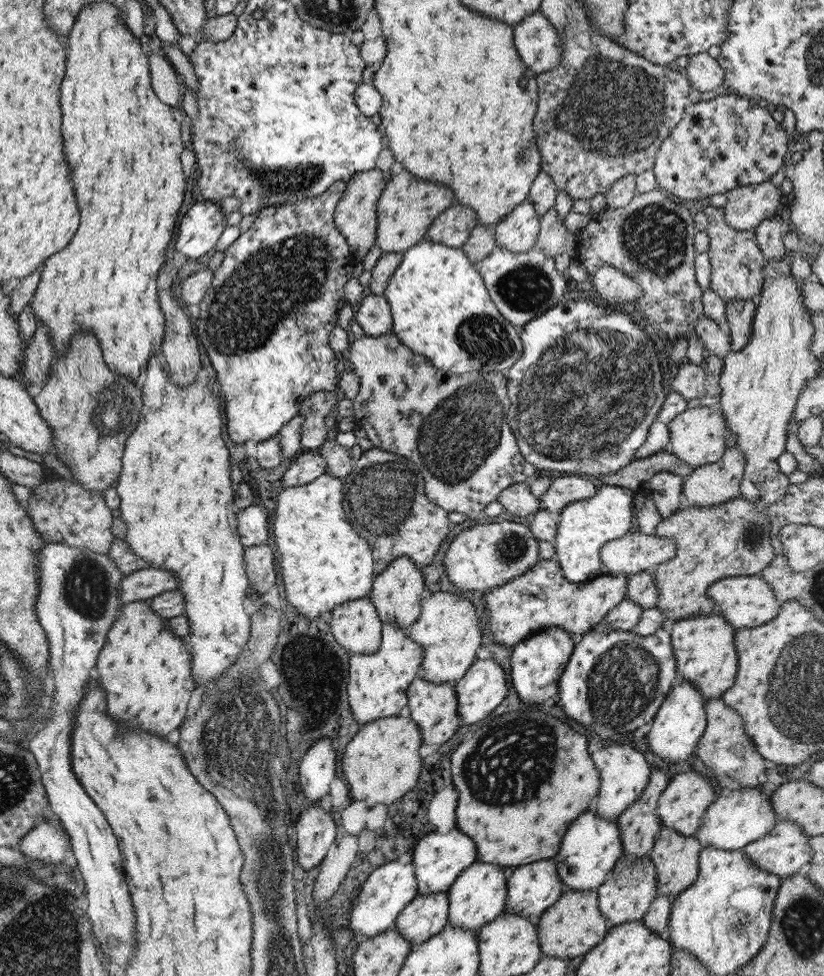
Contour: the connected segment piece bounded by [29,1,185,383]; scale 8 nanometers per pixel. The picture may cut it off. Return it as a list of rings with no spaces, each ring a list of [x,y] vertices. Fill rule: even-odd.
[[[93,1],[81,12],[77,14],[73,26],[70,28],[67,37],[67,62],[65,62],[65,76],[61,80],[61,92],[59,92],[59,110],[61,110],[61,136],[63,136],[63,150],[67,152],[67,164],[73,168],[73,182],[75,182],[74,197],[79,209],[78,228],[69,242],[58,252],[46,258],[41,266],[40,279],[34,295],[30,299],[32,312],[37,323],[43,323],[46,329],[49,329],[52,345],[54,346],[54,356],[57,358],[69,347],[68,342],[71,335],[79,329],[85,329],[87,332],[93,332],[93,336],[99,340],[99,346],[103,350],[103,360],[114,373],[125,377],[132,383],[140,382],[141,368],[145,368],[147,358],[153,352],[160,352],[164,331],[164,316],[158,305],[157,295],[157,272],[164,261],[166,246],[169,246],[175,228],[175,219],[177,210],[181,204],[183,190],[185,188],[184,178],[181,172],[181,163],[179,163],[179,154],[184,148],[179,139],[180,124],[173,121],[172,106],[163,104],[150,86],[149,63],[147,60],[148,50],[144,42],[139,42],[136,36],[117,20],[117,10],[115,6],[103,1]]]

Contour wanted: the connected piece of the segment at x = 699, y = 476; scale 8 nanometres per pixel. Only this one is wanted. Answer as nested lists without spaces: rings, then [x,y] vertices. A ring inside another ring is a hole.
[[[733,446],[726,449],[713,464],[692,470],[682,482],[684,505],[695,508],[713,508],[739,496],[745,457]]]

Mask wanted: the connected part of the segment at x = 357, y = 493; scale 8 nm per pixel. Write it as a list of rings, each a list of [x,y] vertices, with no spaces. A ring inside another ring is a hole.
[[[373,447],[362,452],[359,459],[355,460],[351,472],[342,481],[344,485],[341,489],[343,496],[341,505],[352,529],[362,539],[367,540],[370,546],[374,575],[383,573],[383,570],[397,557],[409,557],[417,569],[429,565],[439,544],[445,540],[449,532],[448,512],[428,502],[428,498],[423,494],[424,482],[421,473],[407,458]]]

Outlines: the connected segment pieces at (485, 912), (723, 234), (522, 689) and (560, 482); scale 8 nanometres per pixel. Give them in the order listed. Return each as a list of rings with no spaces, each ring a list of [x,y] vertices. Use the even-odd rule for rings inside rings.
[[[473,862],[462,870],[446,890],[448,896],[447,925],[476,934],[481,926],[503,913],[506,901],[506,879],[508,871],[499,865]]]
[[[705,204],[702,212],[708,220],[705,232],[709,238],[708,254],[711,263],[710,286],[723,302],[731,299],[756,300],[764,282],[761,271],[766,264],[760,248],[755,244],[754,230],[737,230],[724,219],[724,212],[715,206]]]
[[[549,627],[543,631],[519,641],[512,647],[510,656],[511,684],[521,702],[543,702],[551,696],[556,696],[558,690],[558,678],[565,668],[573,650],[576,638],[565,629]]]
[[[586,476],[557,477],[549,483],[548,489],[540,496],[541,508],[560,514],[561,509],[571,502],[592,498],[597,485],[593,478]]]

